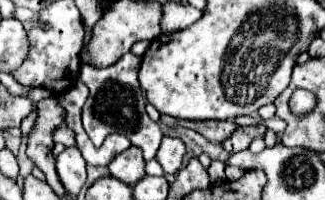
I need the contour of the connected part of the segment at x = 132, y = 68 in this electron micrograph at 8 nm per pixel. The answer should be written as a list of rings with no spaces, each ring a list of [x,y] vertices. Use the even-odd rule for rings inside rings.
[[[131,51],[125,53],[115,65],[97,69],[91,65],[83,65],[79,71],[79,79],[89,87],[89,99],[83,107],[83,127],[95,147],[103,143],[103,139],[109,133],[123,133],[129,137],[129,141],[143,151],[145,161],[153,159],[157,155],[163,131],[155,121],[149,119],[145,111],[145,97],[139,85],[139,69],[141,66],[141,57],[133,55]]]

